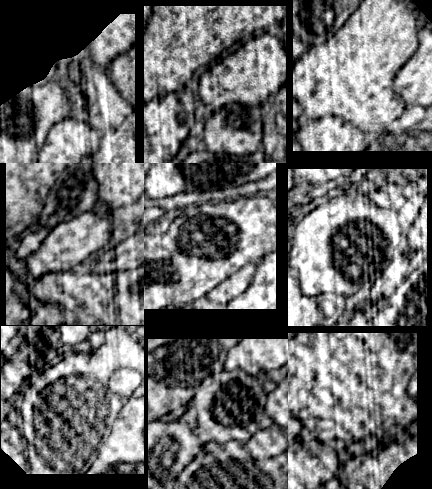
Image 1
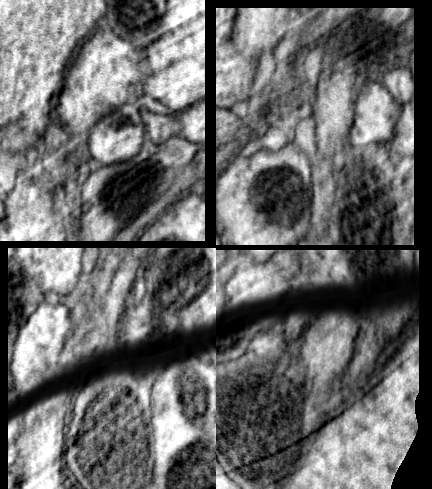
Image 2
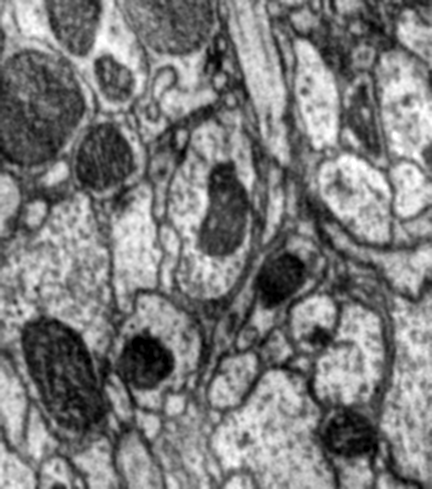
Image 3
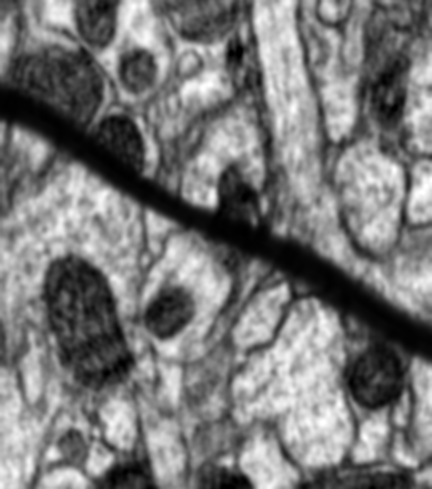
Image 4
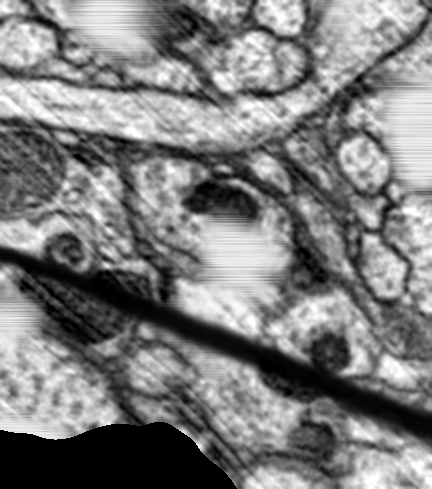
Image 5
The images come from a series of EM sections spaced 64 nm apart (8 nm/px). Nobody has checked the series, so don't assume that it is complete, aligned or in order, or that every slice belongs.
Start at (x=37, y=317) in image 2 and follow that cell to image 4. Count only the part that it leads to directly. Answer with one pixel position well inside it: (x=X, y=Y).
(x=340, y=93)

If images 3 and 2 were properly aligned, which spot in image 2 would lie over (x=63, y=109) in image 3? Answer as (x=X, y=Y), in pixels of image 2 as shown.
(x=231, y=396)

